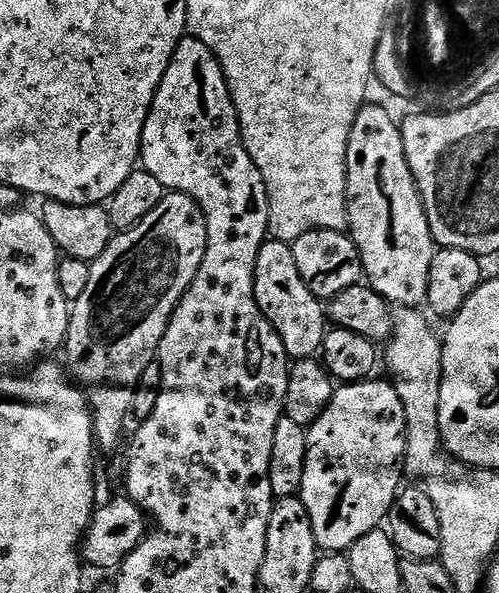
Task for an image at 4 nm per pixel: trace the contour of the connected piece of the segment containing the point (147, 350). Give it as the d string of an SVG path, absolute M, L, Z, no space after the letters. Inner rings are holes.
M168 192L165 193L162 204L158 204L158 208L154 208L154 212L150 212L150 216L146 216L146 220L142 220L134 228L119 231L106 248L106 252L102 252L102 256L98 256L96 261L91 263L92 271L90 272L90 281L86 283L86 289L83 290L82 296L78 296L78 300L71 303L70 313L68 315L68 336L64 340L62 350L63 353L68 353L66 369L69 375L82 387L88 399L88 404L92 408L92 430L96 434L97 447L101 451L112 450L119 444L120 437L124 434L124 425L130 422L136 385L140 383L142 372L146 372L148 365L157 361L160 345L162 344L162 336L166 336L166 328L170 324L172 313L176 311L176 305L182 300L182 296L190 288L190 284L194 280L198 268L202 268L202 256L206 256L207 247L208 233L206 232L206 216L202 212L200 205L190 196Z

